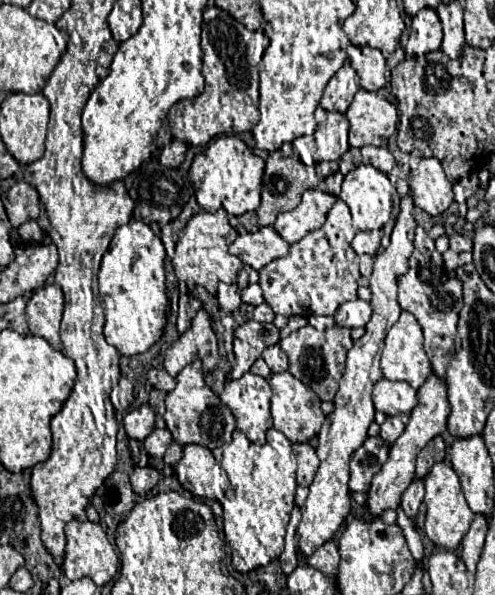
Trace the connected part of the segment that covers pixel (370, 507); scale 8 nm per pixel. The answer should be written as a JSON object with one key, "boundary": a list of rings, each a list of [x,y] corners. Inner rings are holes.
{"boundary":[[[432,373],[426,383],[418,389],[418,405],[412,409],[410,413],[410,421],[404,429],[404,433],[396,439],[396,443],[390,449],[390,457],[388,461],[382,465],[382,469],[374,475],[370,489],[366,493],[366,519],[376,519],[382,515],[382,511],[386,509],[398,509],[400,507],[400,499],[402,493],[406,491],[406,487],[412,483],[414,479],[414,465],[416,465],[416,455],[420,453],[420,449],[436,435],[440,435],[446,429],[446,419],[450,413],[450,405],[448,405],[448,393],[446,393],[446,385]]]}

